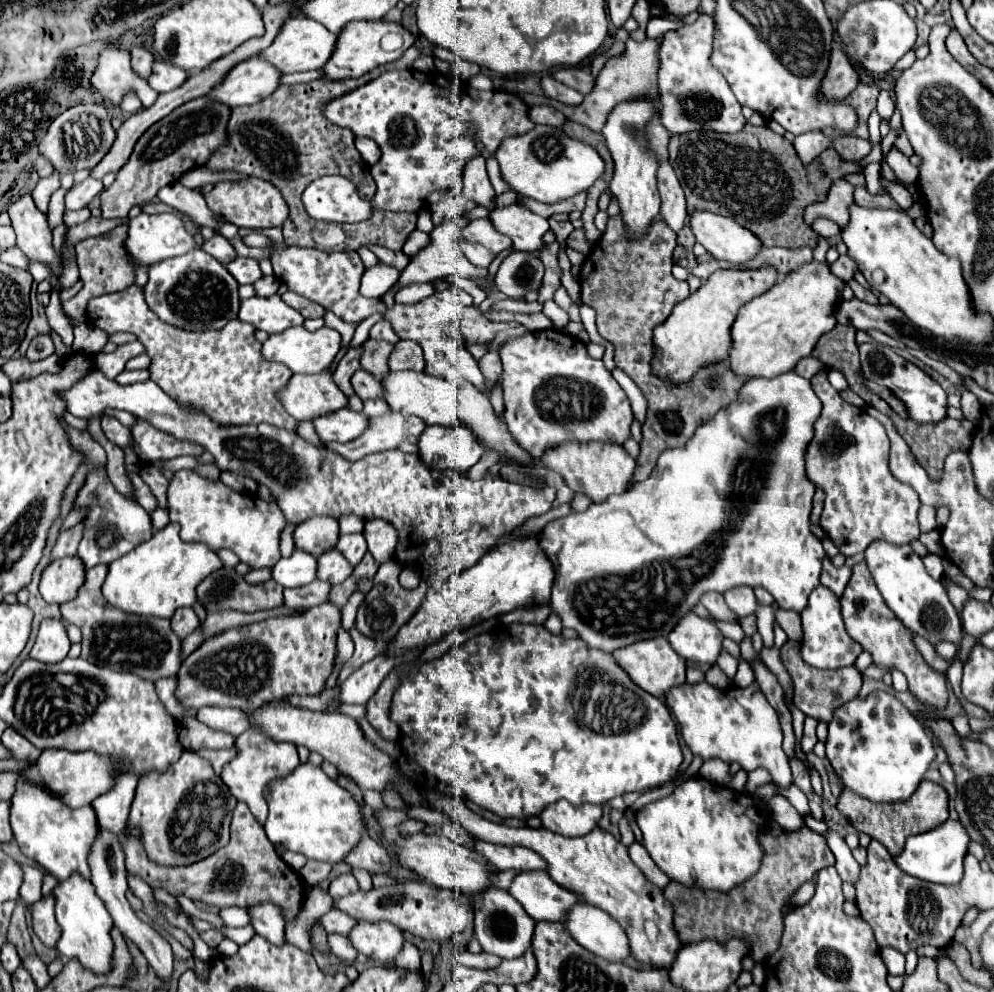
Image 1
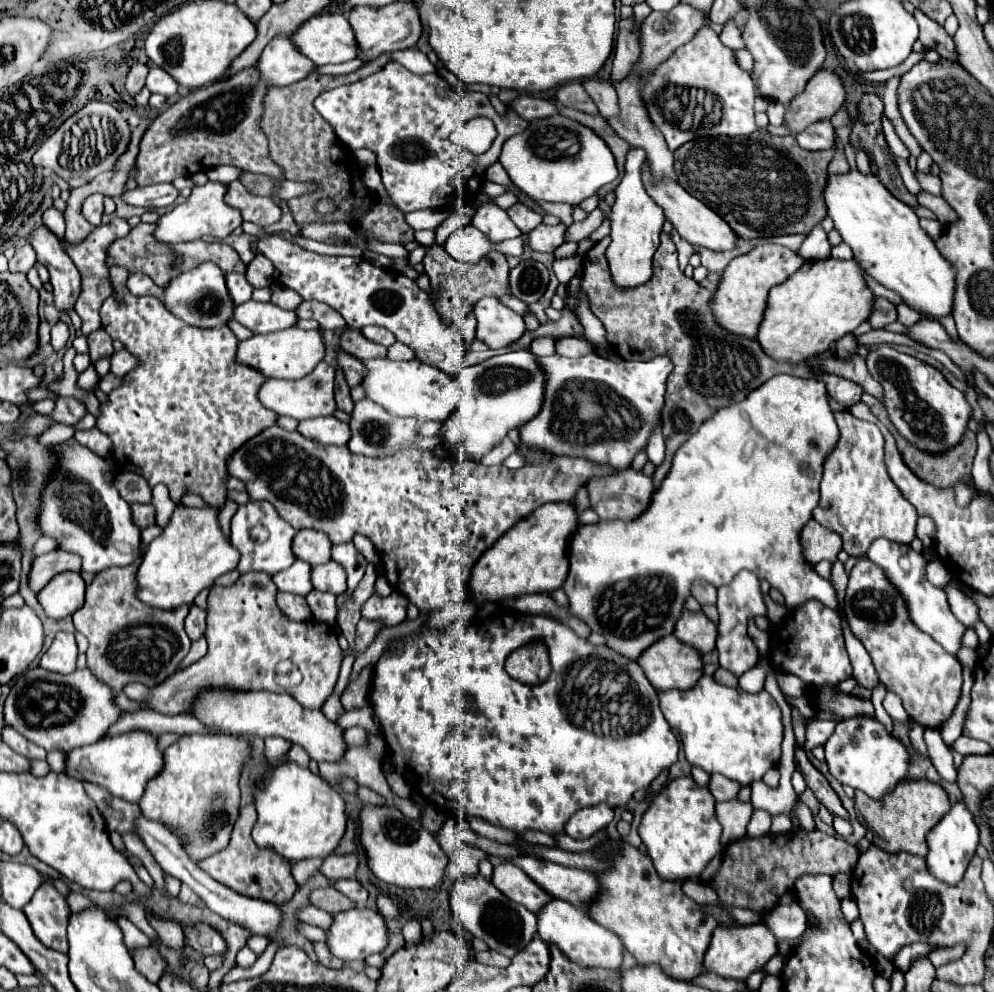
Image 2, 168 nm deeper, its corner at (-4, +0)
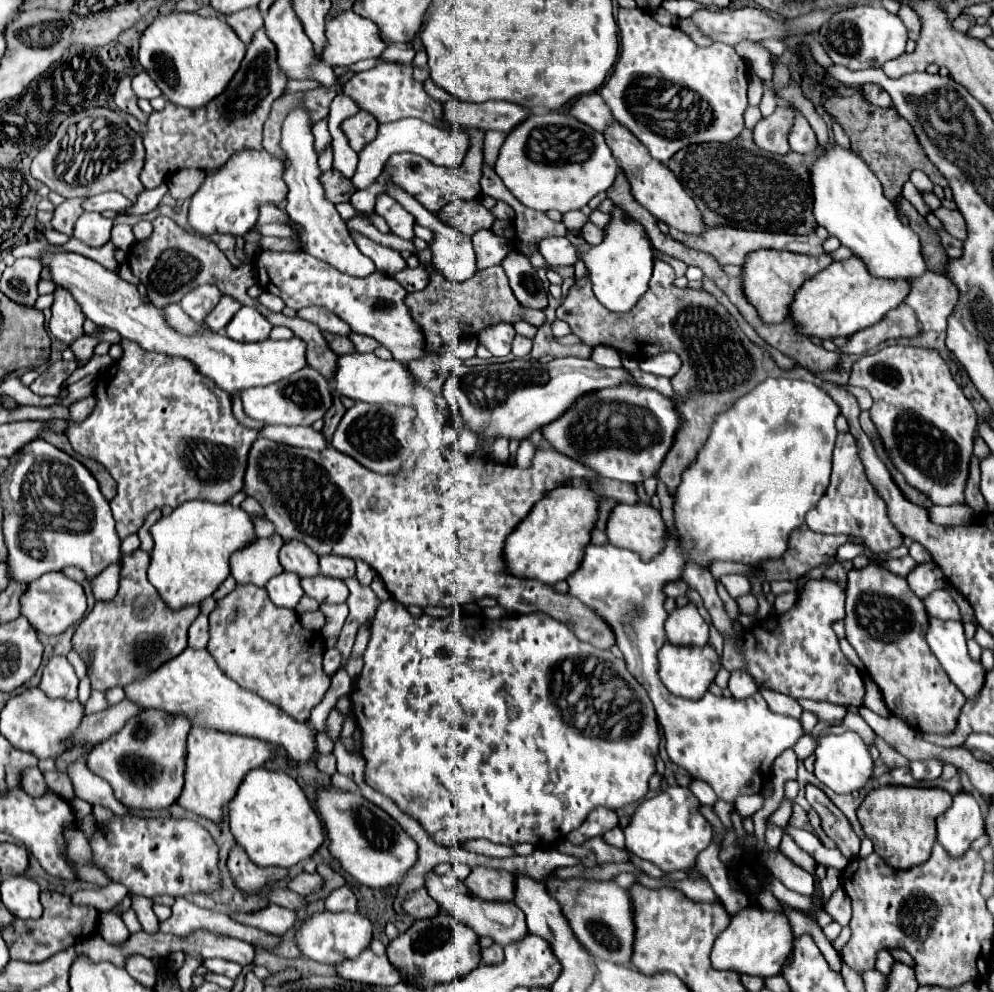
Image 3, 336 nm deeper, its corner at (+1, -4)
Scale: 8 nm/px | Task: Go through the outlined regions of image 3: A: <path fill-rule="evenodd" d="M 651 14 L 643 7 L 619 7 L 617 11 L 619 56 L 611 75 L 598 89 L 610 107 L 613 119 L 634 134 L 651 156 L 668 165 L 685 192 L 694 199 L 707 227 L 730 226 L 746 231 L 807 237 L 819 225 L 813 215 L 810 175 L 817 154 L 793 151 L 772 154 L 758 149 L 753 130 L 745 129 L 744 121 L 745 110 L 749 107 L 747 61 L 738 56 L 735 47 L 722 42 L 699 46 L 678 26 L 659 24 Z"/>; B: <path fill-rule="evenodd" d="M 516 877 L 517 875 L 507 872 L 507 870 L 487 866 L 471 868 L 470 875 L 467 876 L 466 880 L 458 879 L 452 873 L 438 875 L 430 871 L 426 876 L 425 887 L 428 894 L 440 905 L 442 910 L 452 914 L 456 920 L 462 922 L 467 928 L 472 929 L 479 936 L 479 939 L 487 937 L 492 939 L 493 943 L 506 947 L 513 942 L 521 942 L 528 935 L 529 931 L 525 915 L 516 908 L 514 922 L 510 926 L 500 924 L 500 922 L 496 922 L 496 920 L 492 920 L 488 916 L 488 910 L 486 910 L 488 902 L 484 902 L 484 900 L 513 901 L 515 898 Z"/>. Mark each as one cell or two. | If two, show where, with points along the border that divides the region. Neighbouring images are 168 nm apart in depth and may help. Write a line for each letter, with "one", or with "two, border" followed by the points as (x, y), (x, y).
A: two, border (744, 128), (737, 136), (726, 142), (703, 141), (685, 145), (667, 164)
B: two, border (465, 880), (464, 885), (483, 900)

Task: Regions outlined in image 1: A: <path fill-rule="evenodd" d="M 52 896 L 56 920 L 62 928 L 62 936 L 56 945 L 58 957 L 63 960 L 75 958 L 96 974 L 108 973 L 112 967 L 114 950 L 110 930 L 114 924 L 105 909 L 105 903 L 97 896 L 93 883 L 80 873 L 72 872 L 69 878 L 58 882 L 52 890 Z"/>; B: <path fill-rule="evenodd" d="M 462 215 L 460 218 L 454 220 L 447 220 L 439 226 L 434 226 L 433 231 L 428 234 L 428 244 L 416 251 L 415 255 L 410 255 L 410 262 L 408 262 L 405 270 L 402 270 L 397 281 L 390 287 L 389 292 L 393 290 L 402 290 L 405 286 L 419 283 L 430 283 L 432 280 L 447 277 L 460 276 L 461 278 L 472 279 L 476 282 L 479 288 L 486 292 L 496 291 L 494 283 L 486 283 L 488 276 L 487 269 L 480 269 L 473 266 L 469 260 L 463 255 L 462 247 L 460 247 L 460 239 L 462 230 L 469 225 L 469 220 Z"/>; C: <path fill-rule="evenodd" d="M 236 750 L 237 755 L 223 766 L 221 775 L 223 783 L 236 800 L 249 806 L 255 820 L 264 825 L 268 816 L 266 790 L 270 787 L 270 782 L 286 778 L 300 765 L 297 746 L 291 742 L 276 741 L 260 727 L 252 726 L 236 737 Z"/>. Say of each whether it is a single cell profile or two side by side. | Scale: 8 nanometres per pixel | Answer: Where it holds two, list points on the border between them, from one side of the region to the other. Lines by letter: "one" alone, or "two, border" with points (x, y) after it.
A: one
B: one
C: one

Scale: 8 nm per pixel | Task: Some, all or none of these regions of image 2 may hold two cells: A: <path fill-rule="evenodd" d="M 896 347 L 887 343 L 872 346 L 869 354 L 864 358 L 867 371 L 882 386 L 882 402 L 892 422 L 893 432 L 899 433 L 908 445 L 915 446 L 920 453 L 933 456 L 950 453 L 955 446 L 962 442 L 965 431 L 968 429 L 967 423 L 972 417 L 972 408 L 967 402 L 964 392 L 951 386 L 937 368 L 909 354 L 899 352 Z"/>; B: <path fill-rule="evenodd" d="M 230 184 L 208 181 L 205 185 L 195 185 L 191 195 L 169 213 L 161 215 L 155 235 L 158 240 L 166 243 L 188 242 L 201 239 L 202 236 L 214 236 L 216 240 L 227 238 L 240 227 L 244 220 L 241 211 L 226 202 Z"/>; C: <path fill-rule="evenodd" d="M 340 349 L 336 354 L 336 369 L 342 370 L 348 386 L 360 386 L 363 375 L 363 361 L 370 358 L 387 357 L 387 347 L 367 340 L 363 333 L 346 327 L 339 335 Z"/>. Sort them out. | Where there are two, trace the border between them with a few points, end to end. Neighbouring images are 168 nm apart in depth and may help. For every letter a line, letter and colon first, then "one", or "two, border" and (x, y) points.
A: one
B: one
C: two, border (340, 349), (351, 354), (362, 361)

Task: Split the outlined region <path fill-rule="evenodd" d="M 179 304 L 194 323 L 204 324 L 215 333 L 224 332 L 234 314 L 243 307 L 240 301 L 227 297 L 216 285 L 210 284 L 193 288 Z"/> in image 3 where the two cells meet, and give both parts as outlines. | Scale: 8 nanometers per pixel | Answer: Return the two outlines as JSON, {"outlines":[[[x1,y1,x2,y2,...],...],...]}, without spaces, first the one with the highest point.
{"outlines":[[[202,285,187,292,181,299,180,307,194,323,204,324,204,319,220,301,221,293,216,285]],[[221,293,218,305,204,319,205,327,210,328,210,331,215,333,224,332,225,326,230,323,234,314,242,307,240,301,235,301,232,297]]]}

